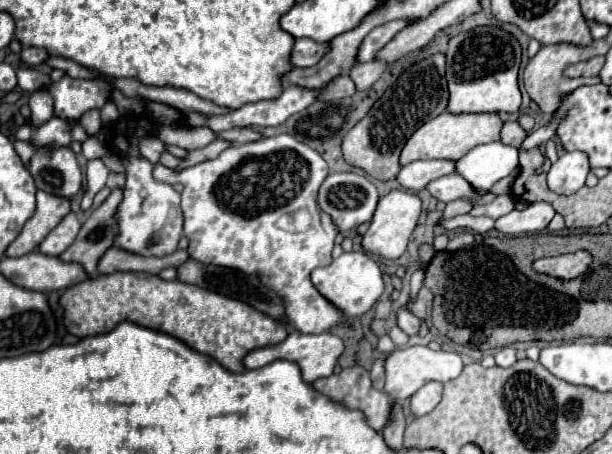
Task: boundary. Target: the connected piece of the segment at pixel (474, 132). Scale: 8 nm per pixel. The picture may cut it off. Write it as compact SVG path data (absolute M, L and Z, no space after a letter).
M441 113L439 117L427 121L421 125L405 143L401 151L401 165L407 165L411 161L419 159L459 159L463 157L469 149L499 141L499 131L503 127L503 121L499 119L497 113L463 113L463 115L453 115L453 113Z

